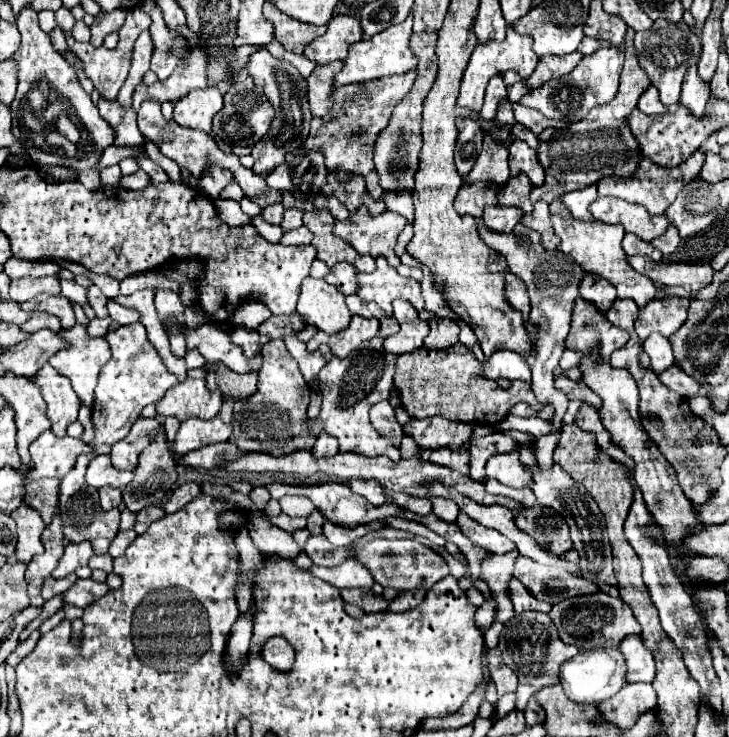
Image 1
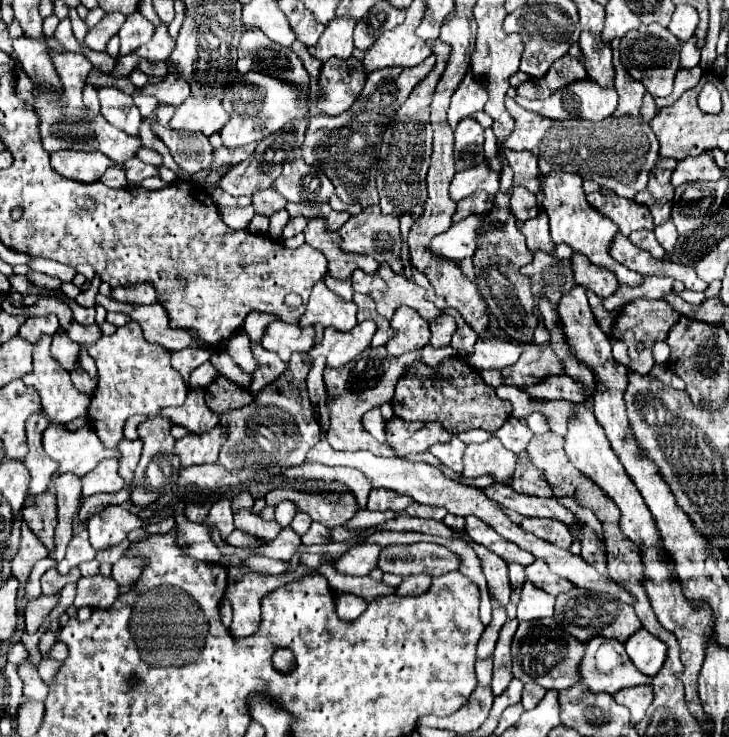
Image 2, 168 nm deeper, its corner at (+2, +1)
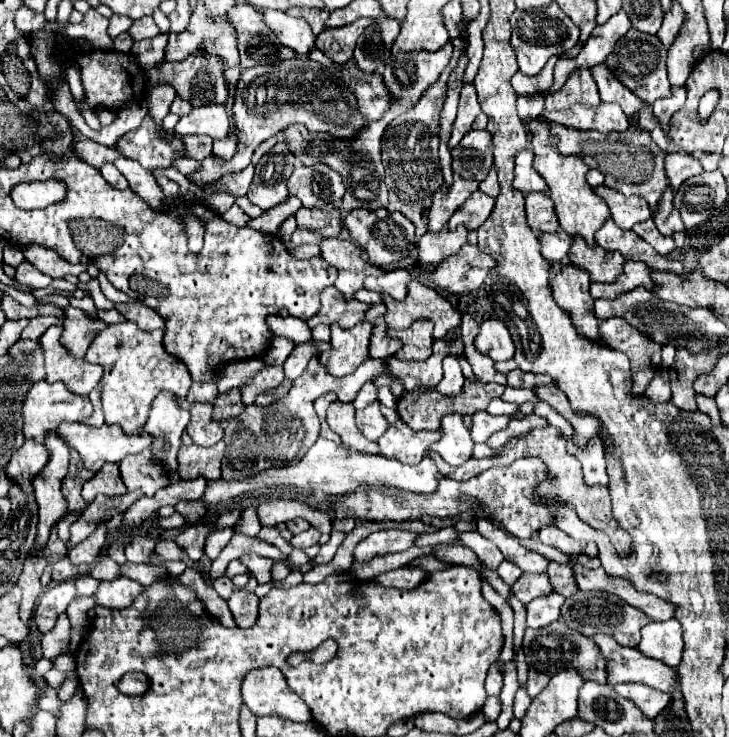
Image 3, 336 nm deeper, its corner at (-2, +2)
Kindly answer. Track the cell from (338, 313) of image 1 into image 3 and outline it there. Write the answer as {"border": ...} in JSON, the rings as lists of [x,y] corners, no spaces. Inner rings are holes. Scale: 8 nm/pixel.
{"border":[[[329,286],[321,292],[321,310],[307,320],[309,328],[317,324],[333,324],[337,322],[341,328],[353,328],[365,318],[365,310],[369,306],[359,300],[345,300],[335,286]]]}

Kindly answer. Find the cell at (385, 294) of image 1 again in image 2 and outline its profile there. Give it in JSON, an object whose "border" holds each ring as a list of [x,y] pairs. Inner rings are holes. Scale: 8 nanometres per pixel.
{"border":[[[381,265],[381,269],[377,271],[377,275],[389,285],[387,293],[383,293],[377,311],[381,317],[391,319],[393,313],[401,307],[401,305],[409,305],[415,311],[419,311],[421,317],[425,317],[427,321],[435,321],[437,317],[443,315],[441,309],[437,309],[429,299],[425,299],[425,289],[419,287],[417,283],[405,279],[403,275],[393,273],[387,265]]]}

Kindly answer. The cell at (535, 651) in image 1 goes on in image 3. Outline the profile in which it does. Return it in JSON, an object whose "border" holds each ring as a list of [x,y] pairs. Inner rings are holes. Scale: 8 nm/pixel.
{"border":[[[557,620],[545,628],[533,630],[527,628],[525,638],[523,638],[523,652],[527,658],[527,664],[531,668],[535,668],[537,672],[545,672],[547,676],[555,676],[559,670],[565,668],[577,668],[577,672],[581,672],[581,676],[585,680],[595,680],[599,684],[605,684],[605,660],[597,648],[597,644],[593,644],[591,638],[571,630],[565,622]]]}

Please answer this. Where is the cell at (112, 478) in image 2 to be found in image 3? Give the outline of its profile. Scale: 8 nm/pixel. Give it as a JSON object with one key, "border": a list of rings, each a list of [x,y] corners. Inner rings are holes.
{"border":[[[105,464],[101,466],[101,470],[97,470],[97,474],[85,482],[83,486],[83,496],[87,502],[91,502],[95,498],[95,494],[123,494],[127,492],[125,484],[121,484],[121,476],[119,476],[119,466],[117,464]]]}

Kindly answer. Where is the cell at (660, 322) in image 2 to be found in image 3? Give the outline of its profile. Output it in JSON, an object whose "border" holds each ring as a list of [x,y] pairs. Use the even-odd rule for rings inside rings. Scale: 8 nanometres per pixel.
{"border":[[[609,318],[601,322],[601,340],[627,354],[631,362],[633,372],[633,396],[641,396],[645,388],[649,386],[649,380],[655,376],[655,372],[661,366],[661,344],[649,340],[645,332],[637,332],[627,320],[621,318]]]}

